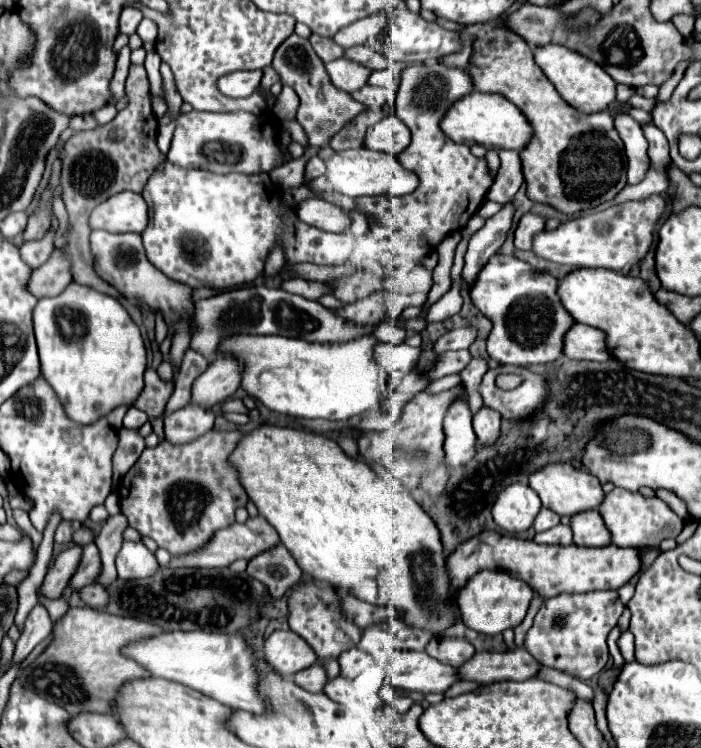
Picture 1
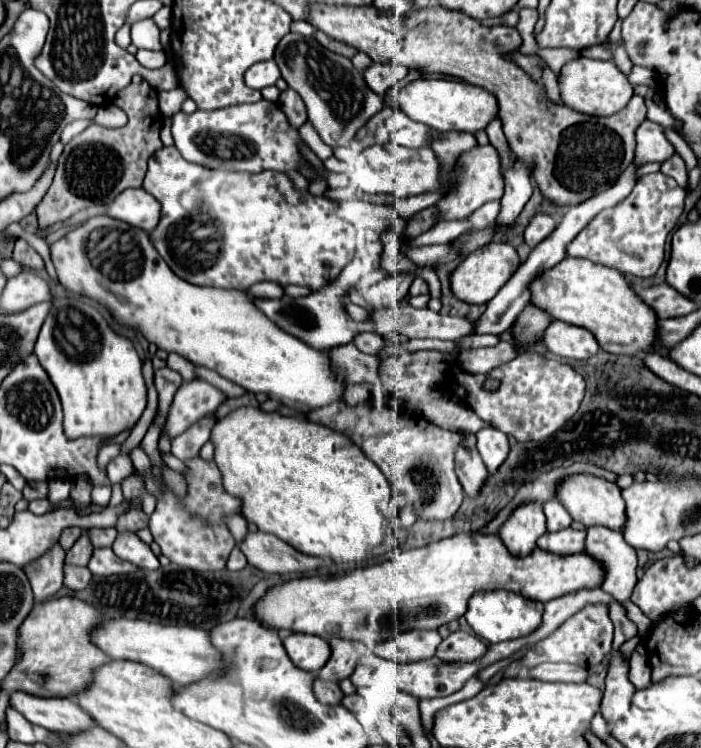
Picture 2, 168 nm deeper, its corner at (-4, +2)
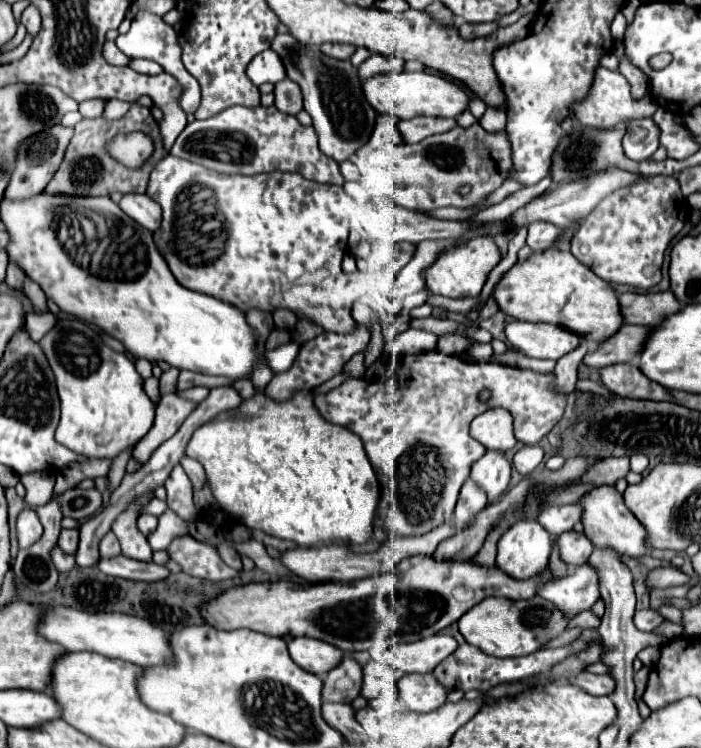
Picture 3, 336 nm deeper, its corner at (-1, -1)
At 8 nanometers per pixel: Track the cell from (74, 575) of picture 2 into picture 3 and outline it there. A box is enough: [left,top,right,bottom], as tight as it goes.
[51,545,75,573]

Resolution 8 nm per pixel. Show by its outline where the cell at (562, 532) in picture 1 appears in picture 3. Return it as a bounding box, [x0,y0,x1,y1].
[559,531,593,567]

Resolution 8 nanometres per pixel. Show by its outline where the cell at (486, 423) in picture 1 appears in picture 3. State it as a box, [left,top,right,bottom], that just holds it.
[471,451,511,503]

